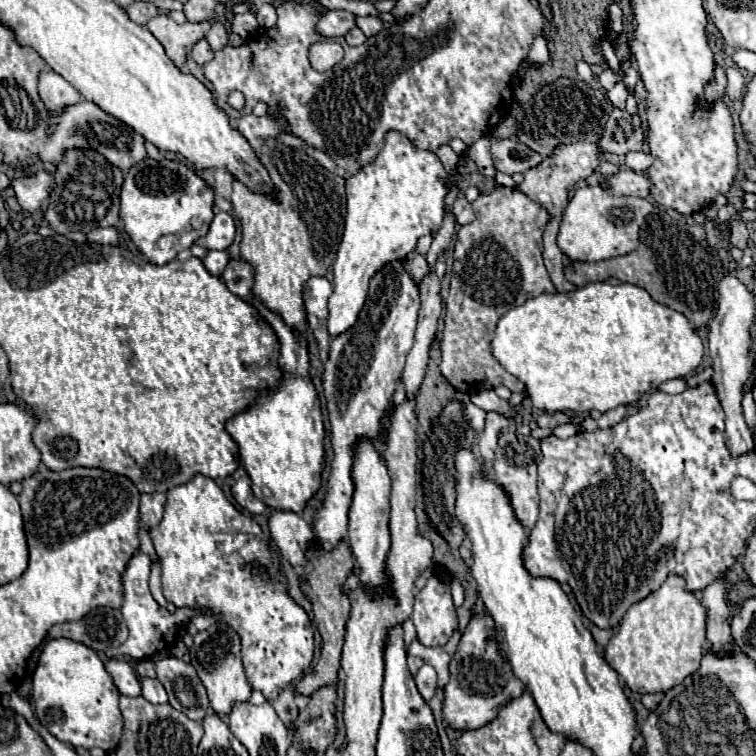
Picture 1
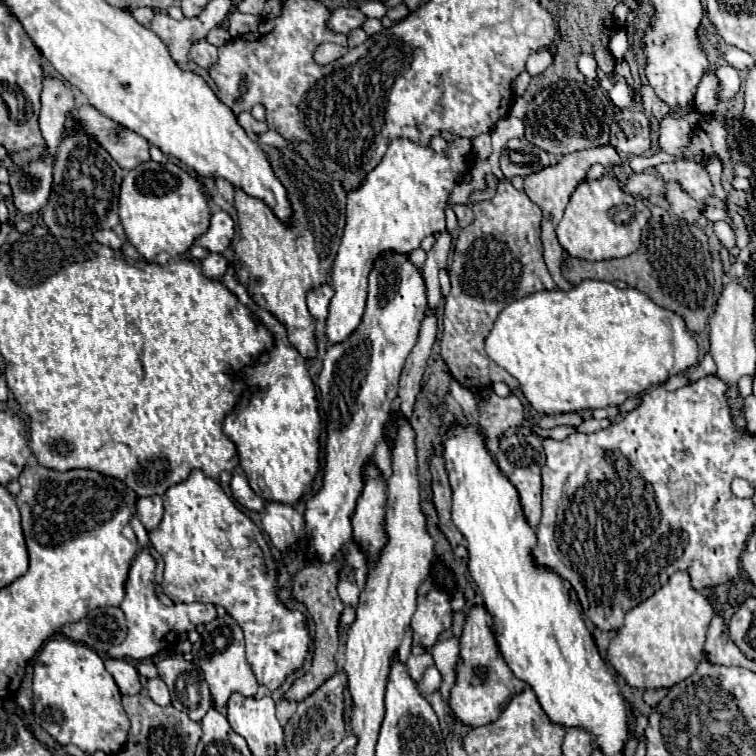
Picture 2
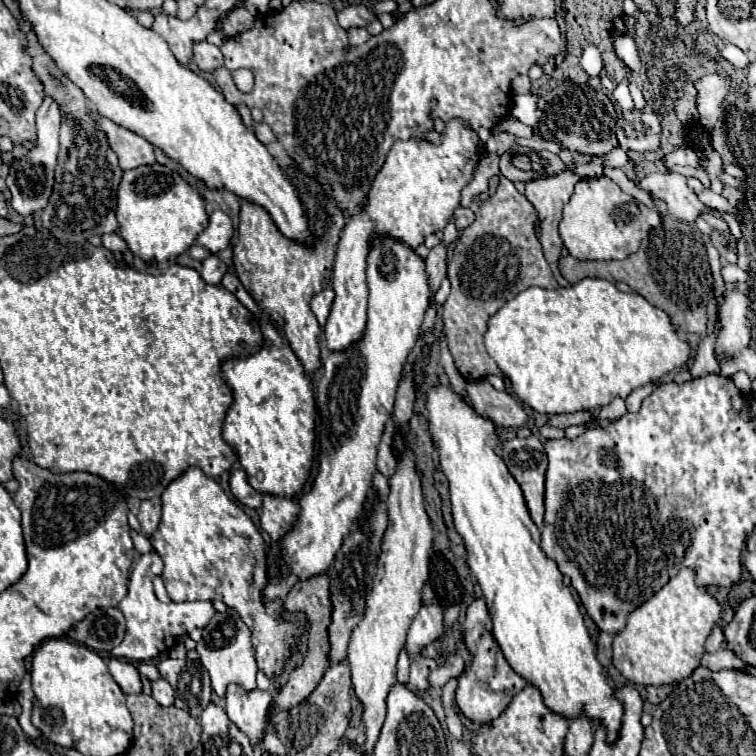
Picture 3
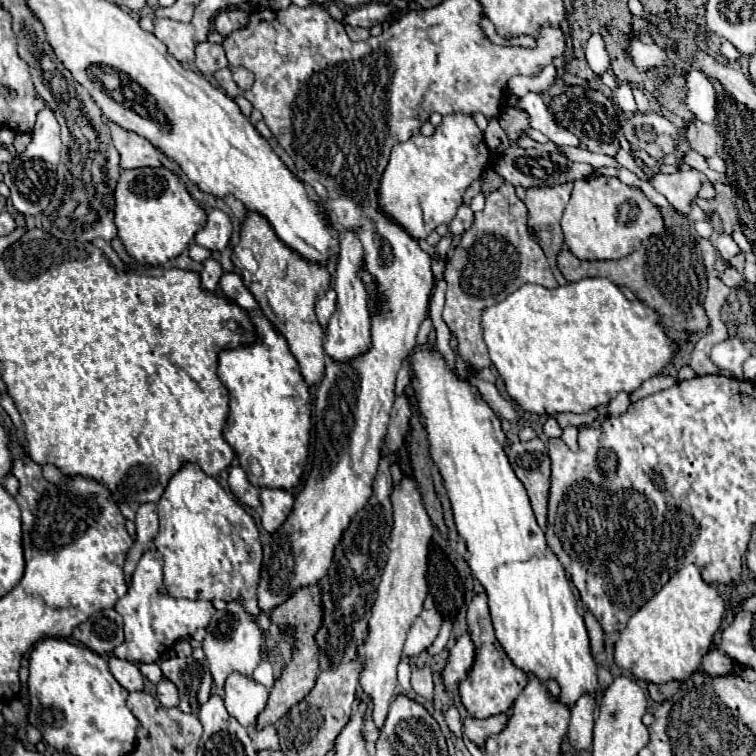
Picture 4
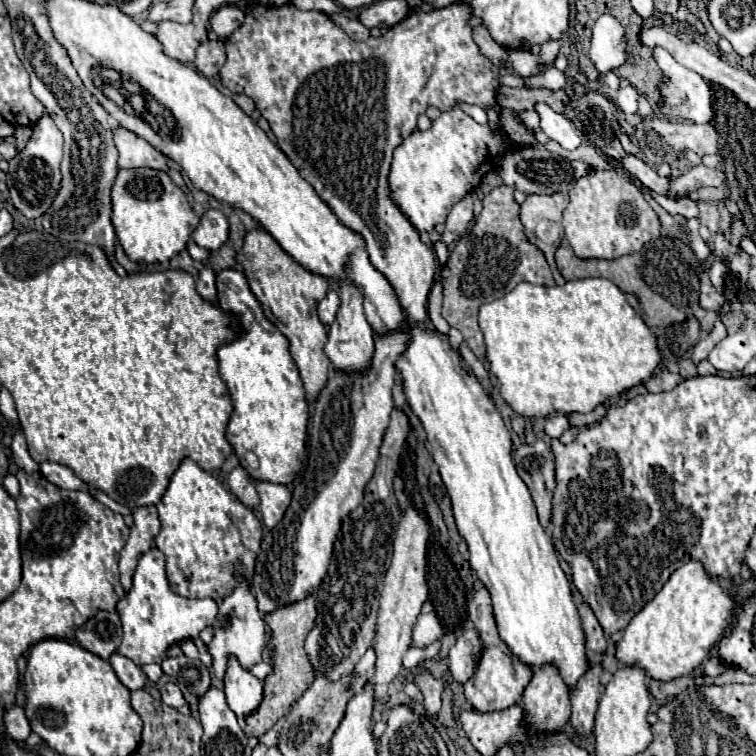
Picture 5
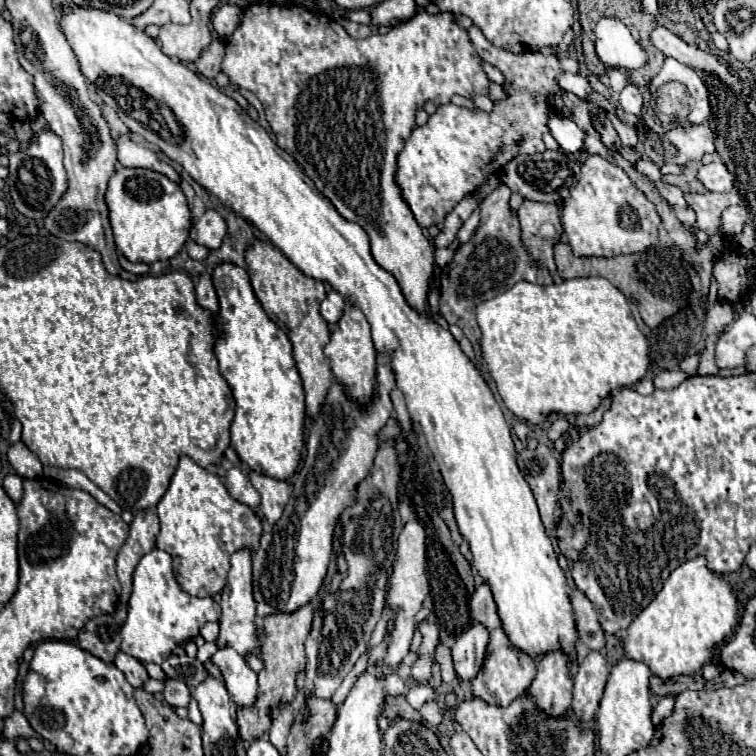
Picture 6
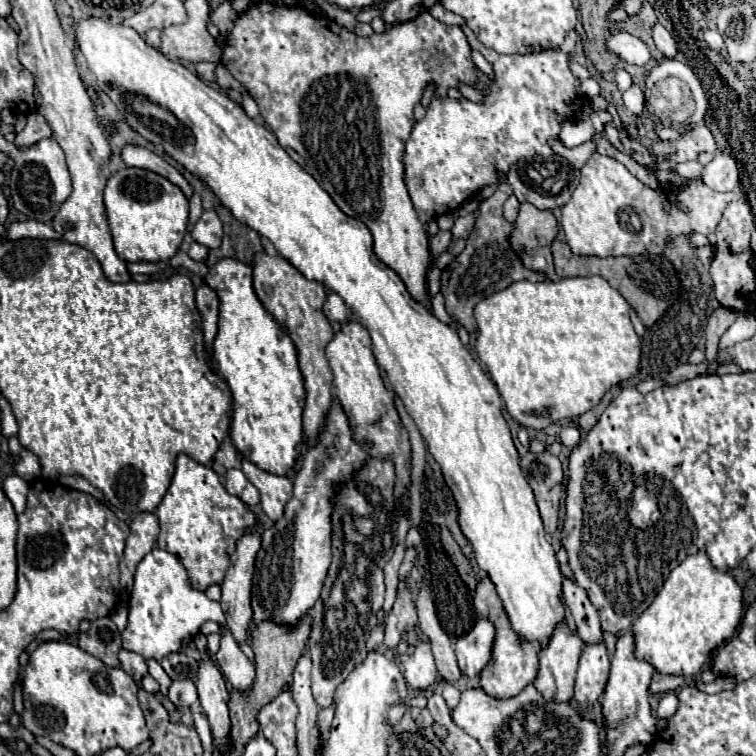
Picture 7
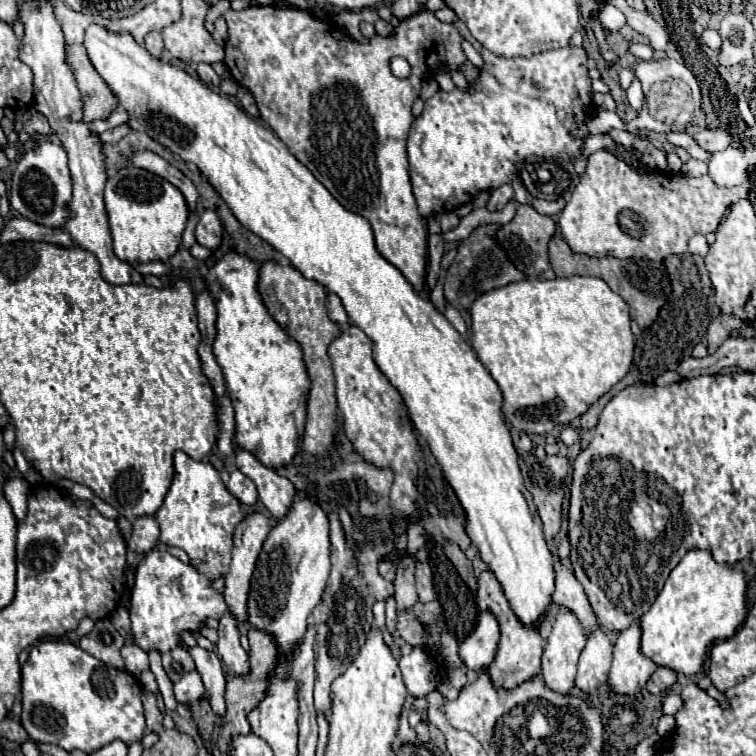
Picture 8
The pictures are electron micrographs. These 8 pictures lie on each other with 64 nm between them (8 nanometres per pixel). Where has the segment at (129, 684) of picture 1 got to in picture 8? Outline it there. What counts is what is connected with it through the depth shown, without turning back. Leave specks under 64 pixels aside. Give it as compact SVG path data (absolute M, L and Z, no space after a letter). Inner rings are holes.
M124 644L122 656L126 660L126 670L132 676L138 678L144 670L148 670L148 652L142 650L140 646L136 646L136 644Z

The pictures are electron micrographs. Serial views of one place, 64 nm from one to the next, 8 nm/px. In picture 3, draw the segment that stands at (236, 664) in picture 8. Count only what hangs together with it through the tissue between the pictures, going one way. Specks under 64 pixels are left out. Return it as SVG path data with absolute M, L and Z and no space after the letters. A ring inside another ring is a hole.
M230 684L224 696L224 708L228 718L248 734L252 744L262 740L264 730L270 726L266 712L272 704L272 694L268 690L244 690L240 684Z

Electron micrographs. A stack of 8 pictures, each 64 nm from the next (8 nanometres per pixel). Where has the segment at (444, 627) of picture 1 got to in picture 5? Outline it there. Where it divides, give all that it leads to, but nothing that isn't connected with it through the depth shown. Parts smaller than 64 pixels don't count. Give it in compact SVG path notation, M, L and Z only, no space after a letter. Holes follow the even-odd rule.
M434 612L430 614L420 614L416 624L414 624L414 634L412 634L412 646L418 646L418 648L426 648L430 646L432 642L440 640L442 638L442 626L436 618Z

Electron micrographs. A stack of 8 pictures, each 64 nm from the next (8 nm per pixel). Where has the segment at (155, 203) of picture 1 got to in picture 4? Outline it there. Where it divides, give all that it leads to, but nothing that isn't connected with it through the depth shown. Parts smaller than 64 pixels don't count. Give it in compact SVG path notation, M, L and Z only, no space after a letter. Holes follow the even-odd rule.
M164 166L120 170L114 200L114 224L118 228L118 238L136 262L144 260L146 264L156 266L156 262L164 264L180 256L194 240L194 234L204 226L206 212L188 194L180 178Z

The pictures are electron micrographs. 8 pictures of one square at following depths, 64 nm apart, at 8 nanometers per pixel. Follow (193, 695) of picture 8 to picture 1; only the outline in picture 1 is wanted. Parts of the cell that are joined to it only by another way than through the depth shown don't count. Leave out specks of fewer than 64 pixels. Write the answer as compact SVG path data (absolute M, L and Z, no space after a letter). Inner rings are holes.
M144 678L142 680L142 696L152 704L166 704L168 696L160 680L156 678Z

